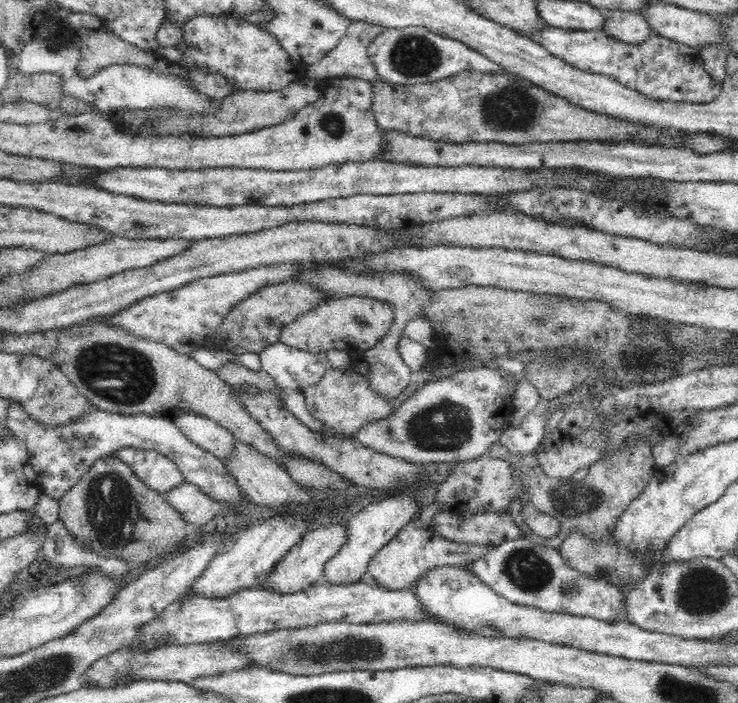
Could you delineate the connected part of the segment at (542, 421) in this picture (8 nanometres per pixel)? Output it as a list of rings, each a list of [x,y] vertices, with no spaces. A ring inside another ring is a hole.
[[[542,399],[535,408],[524,414],[518,426],[506,428],[500,436],[500,443],[514,454],[526,456],[536,452],[545,438],[546,422],[552,414],[547,403],[548,401]]]

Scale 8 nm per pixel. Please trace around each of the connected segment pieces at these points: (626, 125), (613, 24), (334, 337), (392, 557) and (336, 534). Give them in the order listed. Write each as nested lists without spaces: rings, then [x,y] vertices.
[[[462,70],[454,76],[443,78],[439,81],[420,83],[418,85],[396,85],[388,81],[383,81],[380,78],[372,81],[373,83],[373,113],[375,116],[375,122],[378,124],[381,130],[396,130],[407,132],[408,134],[415,134],[416,136],[423,136],[424,138],[442,140],[444,142],[502,142],[506,144],[519,145],[524,143],[543,143],[543,142],[566,142],[566,141],[600,141],[610,143],[640,143],[648,145],[660,145],[662,147],[685,147],[688,141],[696,132],[690,130],[676,130],[674,128],[658,129],[653,126],[642,125],[640,123],[634,123],[623,119],[616,119],[613,116],[607,114],[600,114],[599,112],[592,112],[586,110],[581,106],[572,104],[567,98],[562,98],[541,86],[536,86],[531,80],[526,80],[521,76],[510,74],[508,72],[480,72],[476,70]]]
[[[606,10],[602,30],[620,42],[636,44],[651,35],[650,25],[642,12],[630,10]]]
[[[354,295],[330,299],[288,324],[279,342],[314,354],[344,350],[355,356],[373,348],[389,332],[394,320],[394,310],[384,301]]]
[[[421,519],[408,523],[386,546],[383,546],[370,560],[367,566],[367,574],[378,581],[380,587],[388,590],[408,589],[422,573],[439,566],[459,566],[466,562],[472,562],[480,556],[484,556],[490,546],[460,544],[444,538],[435,529],[432,529],[432,521]]]
[[[347,523],[323,525],[310,529],[302,540],[267,573],[270,589],[280,594],[294,594],[317,584],[324,577],[325,564],[347,543]]]

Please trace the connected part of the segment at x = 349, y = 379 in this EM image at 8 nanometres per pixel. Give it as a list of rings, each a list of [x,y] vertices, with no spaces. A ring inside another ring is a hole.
[[[352,368],[329,369],[318,385],[304,389],[302,393],[306,397],[308,412],[325,422],[328,428],[334,430],[338,436],[348,439],[356,436],[363,426],[386,418],[394,411],[396,405],[374,393],[367,379],[357,375]]]

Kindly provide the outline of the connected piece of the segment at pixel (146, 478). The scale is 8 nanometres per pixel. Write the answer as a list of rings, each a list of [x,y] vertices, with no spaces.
[[[124,448],[113,456],[131,466],[136,476],[152,490],[166,494],[178,484],[185,482],[184,475],[177,464],[154,450]]]

